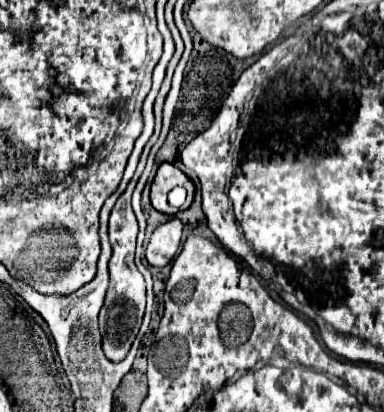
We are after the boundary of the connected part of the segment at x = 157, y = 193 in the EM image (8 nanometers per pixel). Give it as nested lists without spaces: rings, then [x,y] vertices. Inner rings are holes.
[[[162,163],[156,171],[156,177],[152,181],[152,191],[150,191],[150,201],[152,201],[152,207],[160,213],[166,213],[166,215],[176,215],[180,209],[172,207],[166,199],[168,191],[176,185],[182,185],[188,189],[188,201],[192,199],[194,195],[194,183],[172,163]]]

